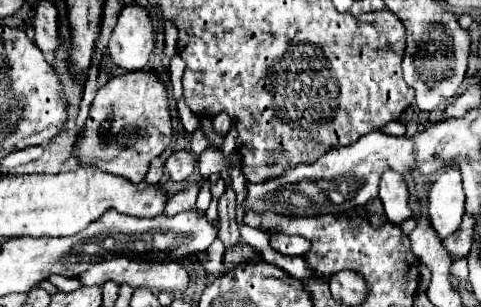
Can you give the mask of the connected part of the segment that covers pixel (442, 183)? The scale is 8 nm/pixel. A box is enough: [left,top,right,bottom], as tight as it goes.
[430,168,464,240]

